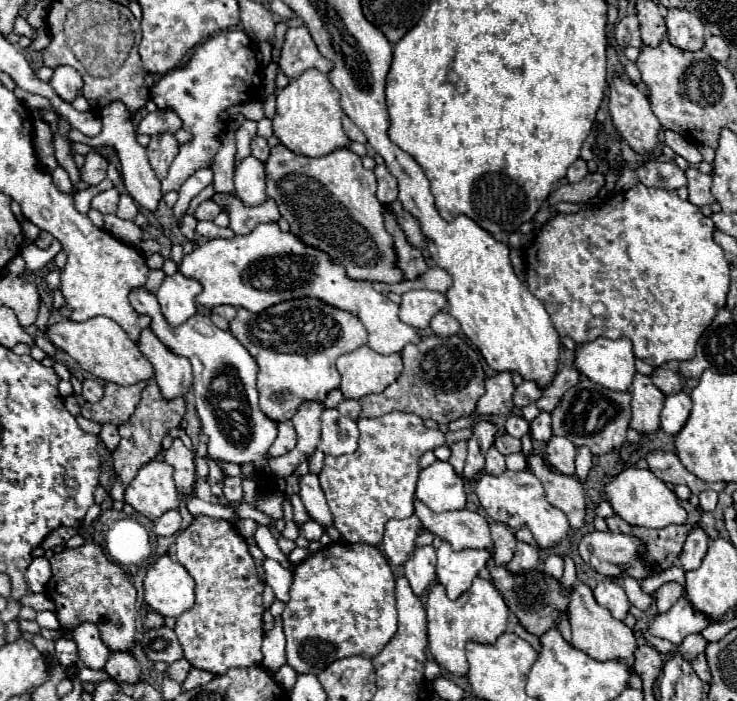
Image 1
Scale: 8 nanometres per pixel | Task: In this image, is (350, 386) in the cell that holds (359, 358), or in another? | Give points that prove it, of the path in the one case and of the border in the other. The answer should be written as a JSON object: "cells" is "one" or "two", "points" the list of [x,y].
{"cells":"one","points":[[352,372]]}

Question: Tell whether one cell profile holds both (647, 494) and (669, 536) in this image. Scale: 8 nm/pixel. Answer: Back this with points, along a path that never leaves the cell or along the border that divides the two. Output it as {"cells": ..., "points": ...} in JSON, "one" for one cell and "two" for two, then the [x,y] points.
{"cells":"two","points":[[615,514],[630,523],[630,525],[661,529],[668,527],[668,525],[686,523],[687,513],[679,504],[679,500]]}

